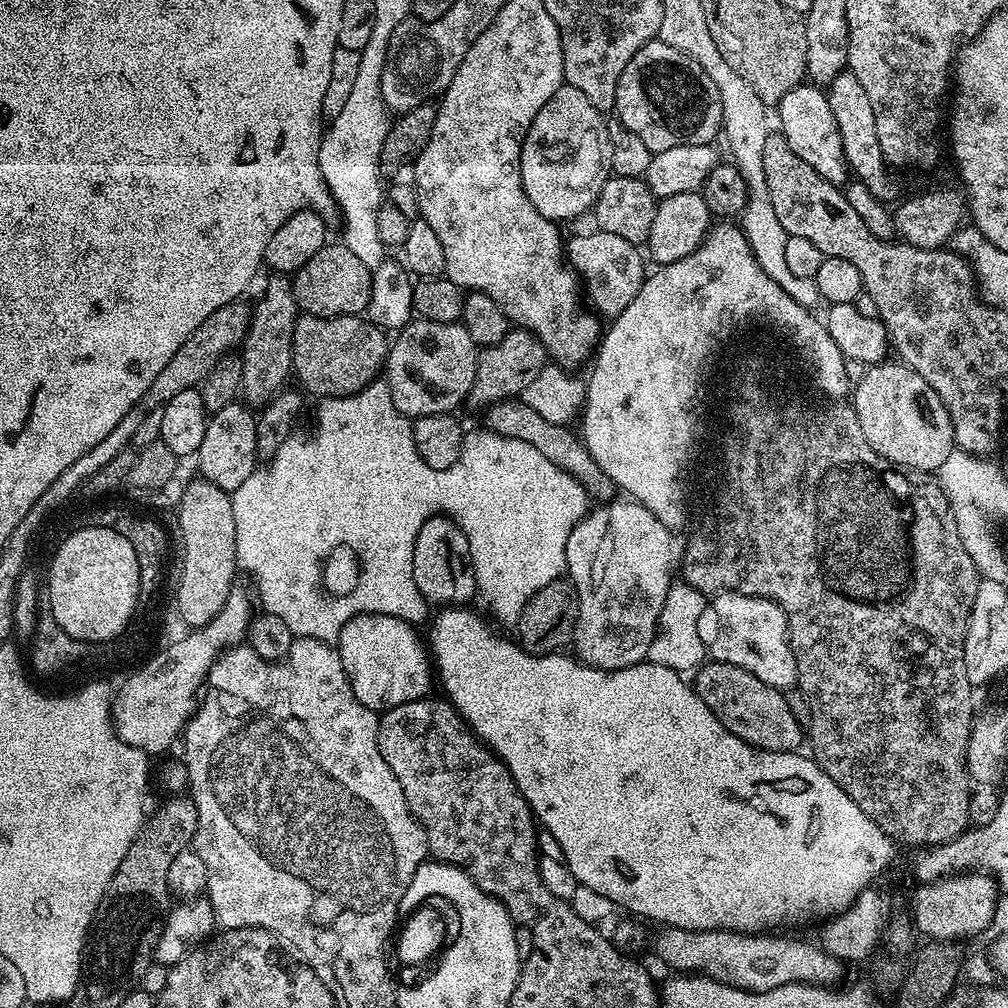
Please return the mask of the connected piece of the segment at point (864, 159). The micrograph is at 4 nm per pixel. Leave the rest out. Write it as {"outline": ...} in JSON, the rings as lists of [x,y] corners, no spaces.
{"outline":[[[850,71],[839,72],[827,85],[830,111],[834,114],[834,122],[838,122],[838,134],[842,134],[842,148],[849,169],[854,173],[855,179],[860,180],[874,198],[885,202],[892,202],[896,196],[896,184],[892,181],[893,169],[884,161],[882,146],[878,146],[878,134],[874,126],[874,106],[870,106],[870,98],[862,82],[854,78]]]}

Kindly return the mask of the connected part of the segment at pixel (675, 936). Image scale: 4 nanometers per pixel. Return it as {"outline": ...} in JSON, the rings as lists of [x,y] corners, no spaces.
{"outline":[[[661,927],[660,932],[656,936],[656,941],[653,942],[652,948],[656,951],[656,956],[668,968],[673,968],[671,971],[676,974],[699,974],[708,976],[712,980],[717,980],[723,984],[729,984],[732,989],[741,988],[747,992],[765,992],[766,990],[774,990],[778,986],[786,986],[787,984],[819,984],[821,986],[836,986],[839,985],[839,980],[844,976],[846,964],[839,958],[831,956],[828,952],[821,948],[819,943],[807,944],[804,940],[790,940],[786,936],[776,936],[780,934],[745,934],[742,932],[707,932],[706,930],[682,930],[681,928]]]}

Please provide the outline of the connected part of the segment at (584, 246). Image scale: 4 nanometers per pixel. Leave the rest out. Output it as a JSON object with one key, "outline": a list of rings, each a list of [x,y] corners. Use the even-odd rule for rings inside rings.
{"outline":[[[591,230],[576,236],[566,244],[566,260],[574,269],[586,289],[586,296],[592,299],[591,307],[601,317],[614,318],[634,302],[638,290],[644,284],[644,260],[641,249],[635,244],[618,238],[618,234]],[[640,252],[641,256],[640,257]],[[608,316],[608,317],[607,317]]]}

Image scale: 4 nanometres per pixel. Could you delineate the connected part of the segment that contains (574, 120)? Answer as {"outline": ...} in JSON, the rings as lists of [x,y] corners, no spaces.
{"outline":[[[561,84],[554,98],[538,110],[530,130],[520,145],[520,173],[526,198],[553,222],[572,220],[583,212],[591,213],[602,186],[613,175],[610,162],[610,134],[605,113],[600,112],[574,86]]]}

